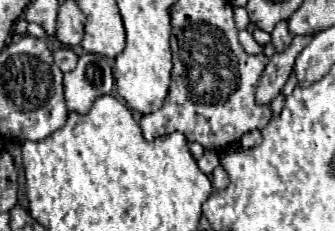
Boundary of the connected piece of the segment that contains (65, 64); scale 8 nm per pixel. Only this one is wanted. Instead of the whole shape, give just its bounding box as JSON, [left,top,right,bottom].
[52,48,78,72]

